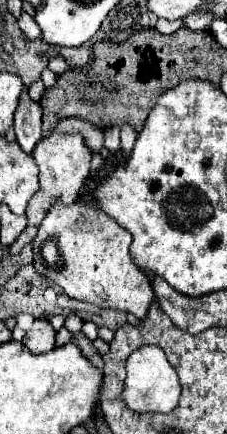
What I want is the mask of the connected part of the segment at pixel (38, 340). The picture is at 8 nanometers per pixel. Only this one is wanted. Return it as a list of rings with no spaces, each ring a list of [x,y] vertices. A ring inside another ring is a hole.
[[[34,319],[34,325],[30,331],[26,331],[26,337],[22,341],[32,355],[48,353],[56,347],[56,331],[46,319]]]

